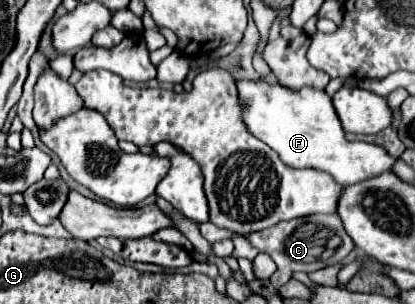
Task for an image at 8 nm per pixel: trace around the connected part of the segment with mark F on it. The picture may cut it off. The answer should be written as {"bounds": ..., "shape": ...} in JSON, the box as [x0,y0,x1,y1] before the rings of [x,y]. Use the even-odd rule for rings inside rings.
{"bounds":[236,79,394,185],"shape":[[[238,79],[236,85],[240,115],[248,133],[272,147],[286,165],[326,171],[340,185],[360,183],[392,169],[394,157],[390,157],[382,147],[364,141],[348,141],[344,137],[332,99],[324,89],[302,87],[292,91],[280,83],[268,83],[266,79]]]}

